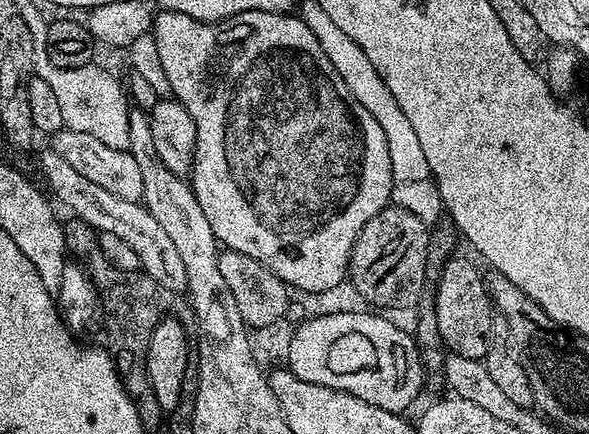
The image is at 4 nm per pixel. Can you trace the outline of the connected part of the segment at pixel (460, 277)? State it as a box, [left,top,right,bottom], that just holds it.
[433,255,495,360]

